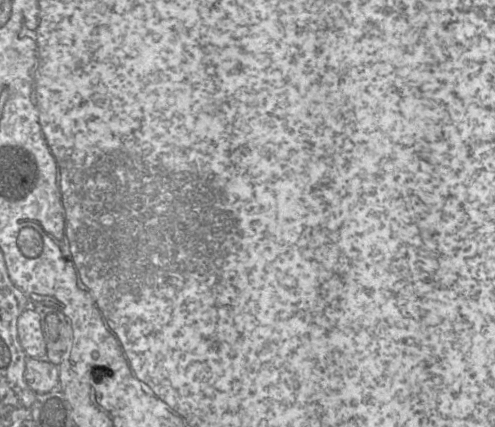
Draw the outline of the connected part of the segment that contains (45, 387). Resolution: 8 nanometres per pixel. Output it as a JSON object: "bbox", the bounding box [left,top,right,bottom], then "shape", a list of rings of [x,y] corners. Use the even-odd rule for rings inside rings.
{"bbox":[25,357,60,394],"shape":[[[27,357],[25,380],[36,394],[60,389],[60,369],[47,359],[38,360]]]}

